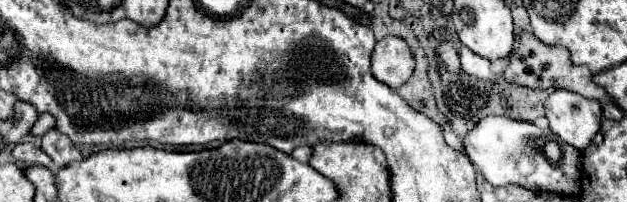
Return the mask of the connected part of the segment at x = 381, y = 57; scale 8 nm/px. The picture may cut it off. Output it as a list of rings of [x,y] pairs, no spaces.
[[[383,37],[371,55],[371,73],[391,89],[403,85],[415,69],[415,59],[401,37]]]

